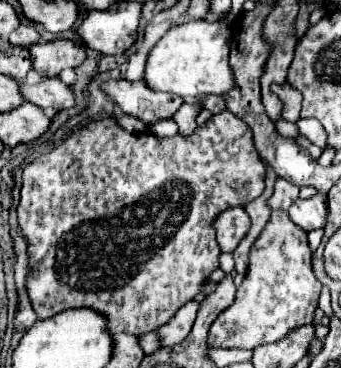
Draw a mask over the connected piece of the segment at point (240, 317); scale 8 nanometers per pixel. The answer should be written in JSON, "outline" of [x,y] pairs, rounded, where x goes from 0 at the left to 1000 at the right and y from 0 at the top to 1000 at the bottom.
{"outline":[[[806,571],[748,652],[736,690],[730,690],[730,728],[718,745],[713,772],[695,788],[689,821],[642,853],[642,864],[619,880],[613,891],[613,940],[642,940],[642,946],[754,946],[765,935],[789,935],[806,924],[824,924],[848,897],[883,886],[883,880],[918,880],[918,848],[933,834],[935,793],[941,793],[941,766],[924,755],[912,734],[912,679],[900,663],[900,636],[871,620],[842,576]]]}

